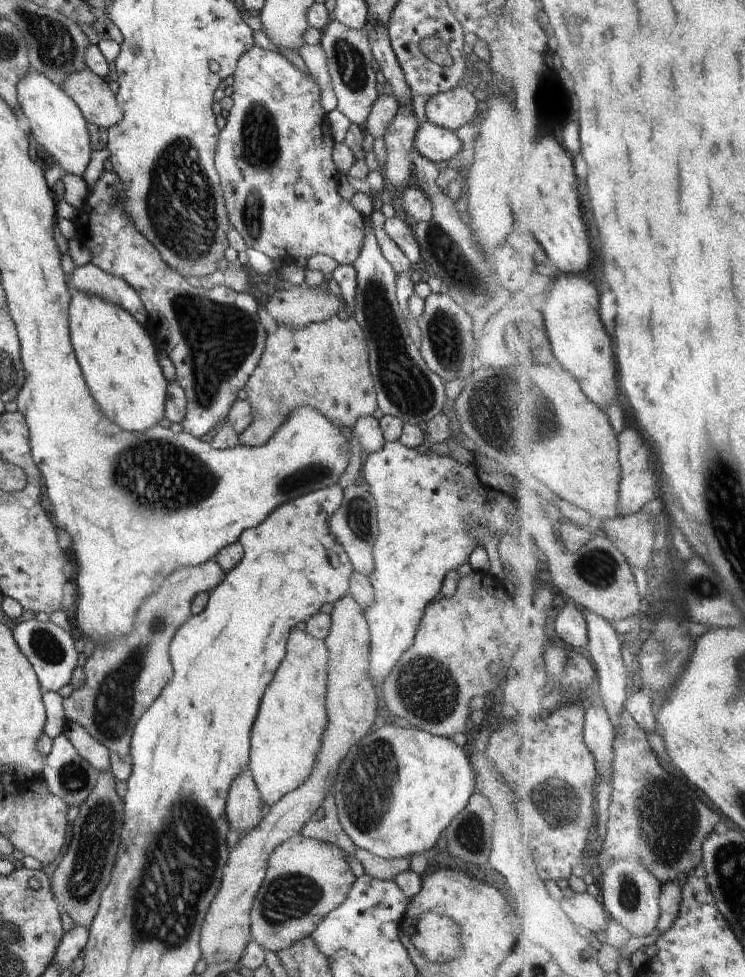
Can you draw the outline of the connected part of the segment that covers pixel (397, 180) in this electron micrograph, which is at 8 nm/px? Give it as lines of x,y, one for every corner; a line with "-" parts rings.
400,105
396,116
394,116
386,132
383,134
386,146
386,162
381,173
386,182
395,186
398,193
406,187
408,178
412,178
414,174
413,163
409,158
409,154
410,150
412,150
415,132
418,130
418,127
413,107
410,105

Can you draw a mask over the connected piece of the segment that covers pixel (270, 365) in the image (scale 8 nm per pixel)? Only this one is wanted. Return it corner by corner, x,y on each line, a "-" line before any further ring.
350,313
348,320
342,320
336,314
324,322
312,323
302,329
278,326
277,332
267,335
262,358
244,388
251,403
253,421
242,434
239,434
240,445
247,447
265,445
289,417
289,413
301,406
315,408
338,428
347,426
352,429
358,418
372,417
374,411
379,408
377,394
370,370
366,337
353,314

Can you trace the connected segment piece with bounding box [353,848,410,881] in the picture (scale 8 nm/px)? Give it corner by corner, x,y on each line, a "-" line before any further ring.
357,848
353,855
362,864
366,875
381,881
392,881
397,874
409,870
410,858
383,859
361,848

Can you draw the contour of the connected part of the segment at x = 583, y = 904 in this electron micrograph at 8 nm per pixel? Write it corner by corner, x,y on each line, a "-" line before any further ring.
576,893
572,898
561,898
563,909
571,919
580,927
586,927
592,933
597,933
608,927
608,919
603,902
595,896
585,893

